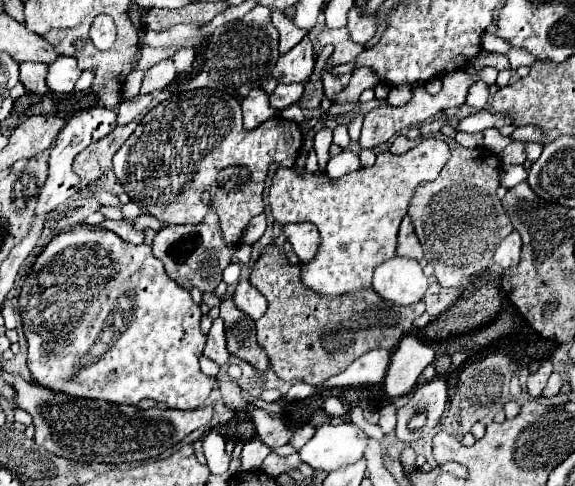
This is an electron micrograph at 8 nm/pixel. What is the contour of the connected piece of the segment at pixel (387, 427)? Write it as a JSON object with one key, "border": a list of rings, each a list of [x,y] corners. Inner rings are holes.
{"border":[[[393,403],[385,405],[385,407],[379,411],[379,415],[381,415],[379,425],[381,425],[383,433],[385,433],[385,435],[393,433],[393,431],[395,431],[395,405],[393,405]]]}

